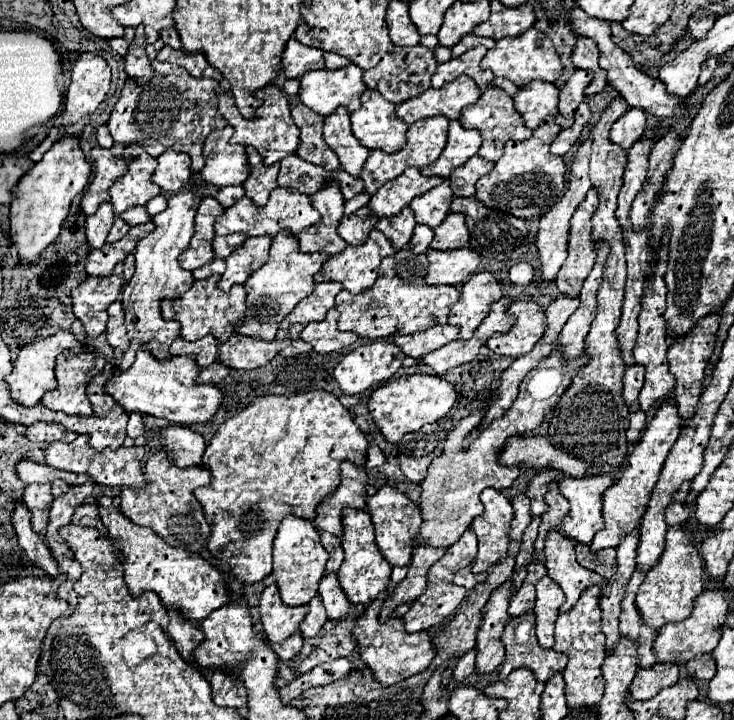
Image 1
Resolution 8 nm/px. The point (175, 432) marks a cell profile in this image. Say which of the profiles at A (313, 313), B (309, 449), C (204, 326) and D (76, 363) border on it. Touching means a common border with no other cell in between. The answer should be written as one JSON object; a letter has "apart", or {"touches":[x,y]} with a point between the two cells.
{"A":"apart","B":{"touches":[202,454]},"C":"apart","D":"apart"}

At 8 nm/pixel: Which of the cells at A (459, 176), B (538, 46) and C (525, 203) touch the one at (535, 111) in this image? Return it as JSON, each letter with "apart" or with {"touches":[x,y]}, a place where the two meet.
{"A":"apart","B":{"touches":[538,79]},"C":{"touches":[542,120]}}

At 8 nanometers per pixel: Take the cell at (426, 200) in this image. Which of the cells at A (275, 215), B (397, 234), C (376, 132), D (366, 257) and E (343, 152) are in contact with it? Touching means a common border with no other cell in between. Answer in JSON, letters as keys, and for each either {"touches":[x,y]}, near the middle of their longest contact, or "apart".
{"A":"apart","B":{"touches":[413,214]},"C":"apart","D":"apart","E":"apart"}

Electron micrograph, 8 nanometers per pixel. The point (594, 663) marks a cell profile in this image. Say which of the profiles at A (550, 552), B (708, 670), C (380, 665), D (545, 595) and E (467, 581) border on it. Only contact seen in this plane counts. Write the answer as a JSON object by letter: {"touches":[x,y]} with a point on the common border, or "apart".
{"A":{"touches":[580,596]},"B":"apart","C":"apart","D":{"touches":[554,630]},"E":"apart"}

